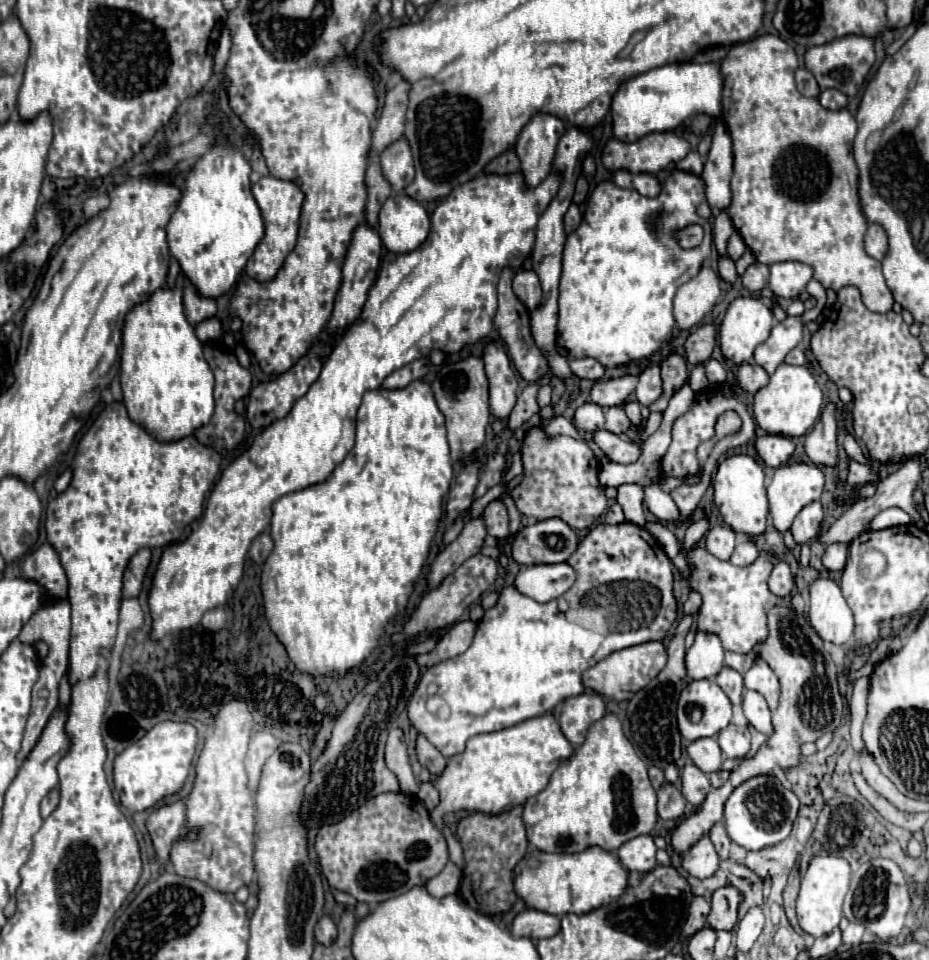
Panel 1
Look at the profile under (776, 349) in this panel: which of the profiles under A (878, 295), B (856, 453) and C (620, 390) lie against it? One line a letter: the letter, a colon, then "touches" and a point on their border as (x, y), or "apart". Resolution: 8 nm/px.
A: apart
B: apart
C: apart

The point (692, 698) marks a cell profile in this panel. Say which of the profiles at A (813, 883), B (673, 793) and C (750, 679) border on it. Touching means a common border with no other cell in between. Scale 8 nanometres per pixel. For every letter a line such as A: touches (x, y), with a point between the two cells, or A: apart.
A: apart
B: apart
C: apart

